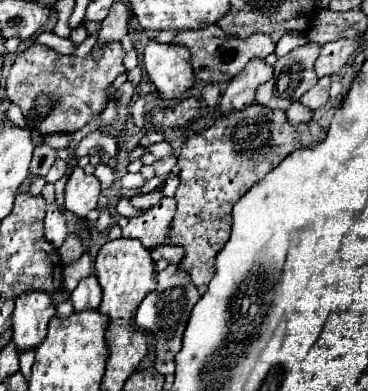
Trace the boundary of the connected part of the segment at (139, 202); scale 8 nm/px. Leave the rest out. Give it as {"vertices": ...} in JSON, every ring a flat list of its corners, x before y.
{"vertices":[[162,191,146,193,146,195,136,195,136,197,132,197,132,205,134,205,136,209,144,209,144,211,148,211,148,209,152,209,154,205,158,205,162,197,164,197]]}

